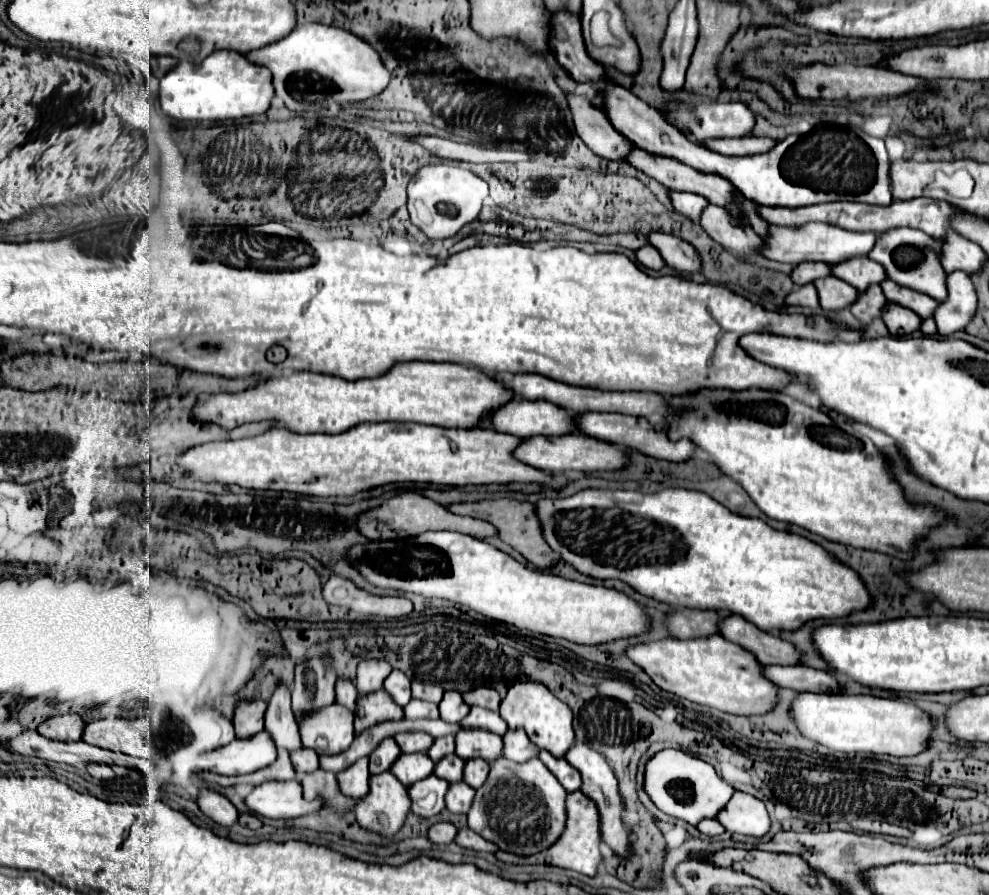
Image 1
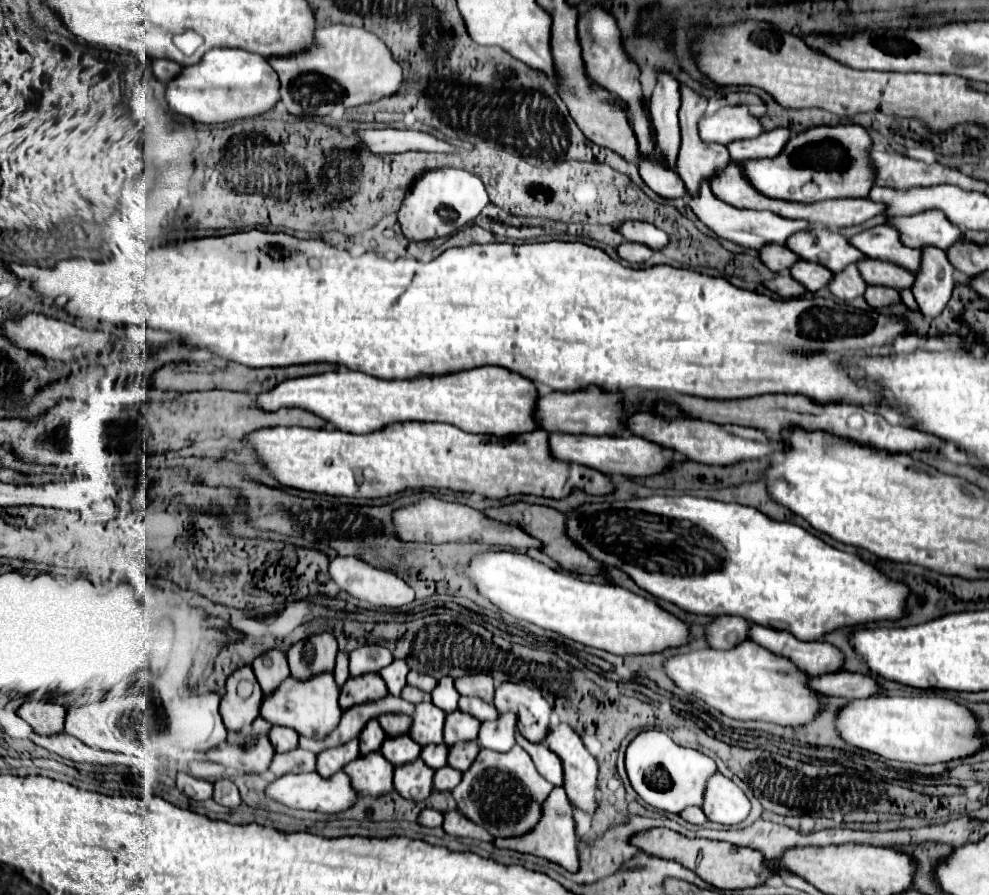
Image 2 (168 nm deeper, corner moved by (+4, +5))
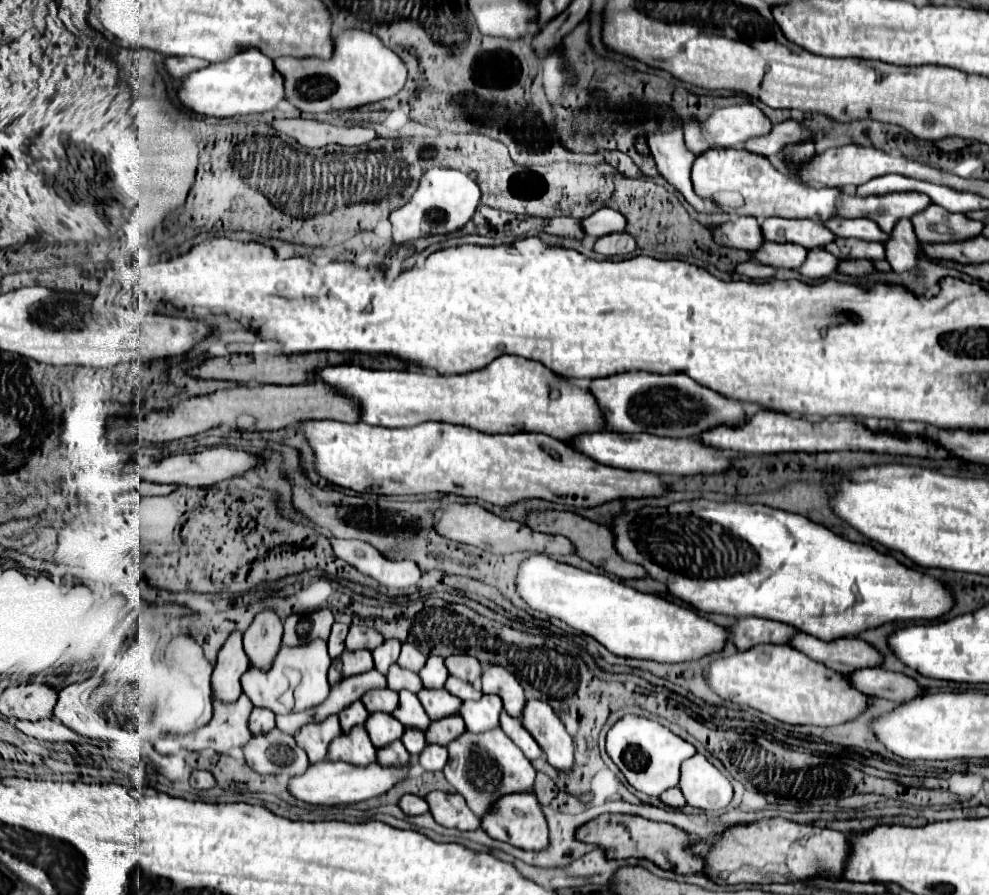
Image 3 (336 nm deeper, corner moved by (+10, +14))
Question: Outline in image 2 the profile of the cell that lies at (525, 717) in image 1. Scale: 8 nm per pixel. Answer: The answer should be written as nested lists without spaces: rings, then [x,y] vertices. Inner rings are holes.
[[[502,682],[494,694],[498,712],[512,710],[518,716],[518,730],[530,742],[542,742],[550,724],[550,704],[540,692],[530,690],[526,684]]]

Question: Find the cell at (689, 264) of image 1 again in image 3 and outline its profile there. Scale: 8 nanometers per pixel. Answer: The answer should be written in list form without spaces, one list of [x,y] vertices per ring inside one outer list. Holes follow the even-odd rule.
[[[602,207],[598,209],[594,215],[586,217],[582,221],[584,231],[592,237],[602,237],[602,235],[610,235],[610,233],[618,233],[618,231],[626,231],[628,221],[622,219],[622,213],[610,209],[610,207]]]

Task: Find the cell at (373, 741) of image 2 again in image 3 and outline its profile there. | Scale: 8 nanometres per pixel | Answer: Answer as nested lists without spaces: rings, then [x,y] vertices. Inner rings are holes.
[[[354,701],[354,705],[346,707],[338,717],[340,717],[342,731],[344,731],[344,733],[350,733],[352,727],[356,727],[356,725],[364,725],[366,719],[370,717],[370,713],[366,713],[366,707],[362,705],[362,701]]]

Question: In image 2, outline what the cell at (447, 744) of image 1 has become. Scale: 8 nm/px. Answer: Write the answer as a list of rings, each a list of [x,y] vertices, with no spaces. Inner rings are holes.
[[[420,702],[414,704],[414,714],[412,714],[412,726],[408,730],[410,738],[418,742],[420,746],[424,744],[444,744],[442,742],[442,728],[444,728],[444,718],[446,712],[432,706],[430,702]]]

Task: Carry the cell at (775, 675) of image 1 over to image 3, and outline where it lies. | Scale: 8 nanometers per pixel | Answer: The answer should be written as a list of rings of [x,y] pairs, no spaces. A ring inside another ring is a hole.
[[[868,667],[868,669],[858,669],[846,675],[850,685],[854,685],[854,689],[858,689],[860,693],[868,695],[868,697],[884,697],[896,703],[908,701],[908,697],[916,697],[922,693],[922,687],[902,675],[902,673],[894,673],[894,671],[886,671],[882,667]]]

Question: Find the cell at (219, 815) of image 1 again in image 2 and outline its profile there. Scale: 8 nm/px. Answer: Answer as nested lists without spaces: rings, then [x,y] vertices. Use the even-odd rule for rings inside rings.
[[[180,772],[176,776],[176,786],[178,786],[178,790],[182,790],[192,800],[206,800],[212,796],[212,784],[210,782],[198,780],[198,778],[184,774],[184,772]]]

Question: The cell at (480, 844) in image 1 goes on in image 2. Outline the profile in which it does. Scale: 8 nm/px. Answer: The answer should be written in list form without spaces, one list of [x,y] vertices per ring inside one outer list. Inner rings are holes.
[[[460,810],[444,812],[444,824],[442,824],[442,828],[446,830],[446,834],[458,836],[458,838],[474,838],[474,840],[494,842],[494,838],[488,834],[488,830],[484,830],[484,826],[474,824]]]

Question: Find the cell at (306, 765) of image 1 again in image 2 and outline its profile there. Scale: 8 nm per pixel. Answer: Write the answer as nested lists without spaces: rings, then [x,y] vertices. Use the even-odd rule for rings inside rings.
[[[272,726],[268,732],[268,738],[270,738],[276,752],[288,752],[298,746],[298,734],[292,728]]]

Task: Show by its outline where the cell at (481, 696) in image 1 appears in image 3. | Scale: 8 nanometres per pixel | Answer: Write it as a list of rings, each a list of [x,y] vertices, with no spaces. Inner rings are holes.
[[[452,655],[446,657],[446,669],[452,677],[458,677],[462,681],[468,681],[472,685],[478,685],[482,677],[482,665],[476,657],[470,655]]]

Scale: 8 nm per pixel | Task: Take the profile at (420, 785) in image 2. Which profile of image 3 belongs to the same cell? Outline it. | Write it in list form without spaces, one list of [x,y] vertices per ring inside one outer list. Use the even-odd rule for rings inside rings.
[[[394,741],[392,745],[386,745],[378,749],[378,763],[384,767],[404,767],[410,763],[410,753],[406,753],[406,747],[402,741]]]

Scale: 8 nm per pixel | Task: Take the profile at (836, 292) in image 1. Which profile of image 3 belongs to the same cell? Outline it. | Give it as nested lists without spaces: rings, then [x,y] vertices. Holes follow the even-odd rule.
[[[766,241],[762,245],[762,249],[752,253],[752,257],[756,261],[760,261],[762,265],[770,265],[776,269],[778,267],[798,269],[806,261],[806,255],[808,255],[808,251],[802,249],[802,245],[778,245],[778,243],[770,243],[770,241]]]

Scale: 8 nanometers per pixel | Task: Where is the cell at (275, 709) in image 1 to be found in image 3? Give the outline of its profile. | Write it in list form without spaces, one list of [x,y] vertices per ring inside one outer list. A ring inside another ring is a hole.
[[[262,611],[244,633],[244,651],[252,667],[270,669],[282,647],[282,621],[274,611]]]

